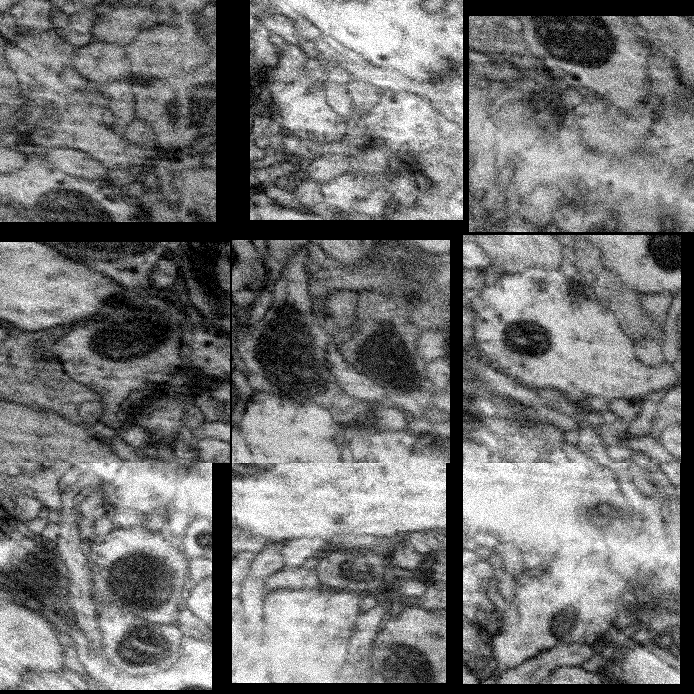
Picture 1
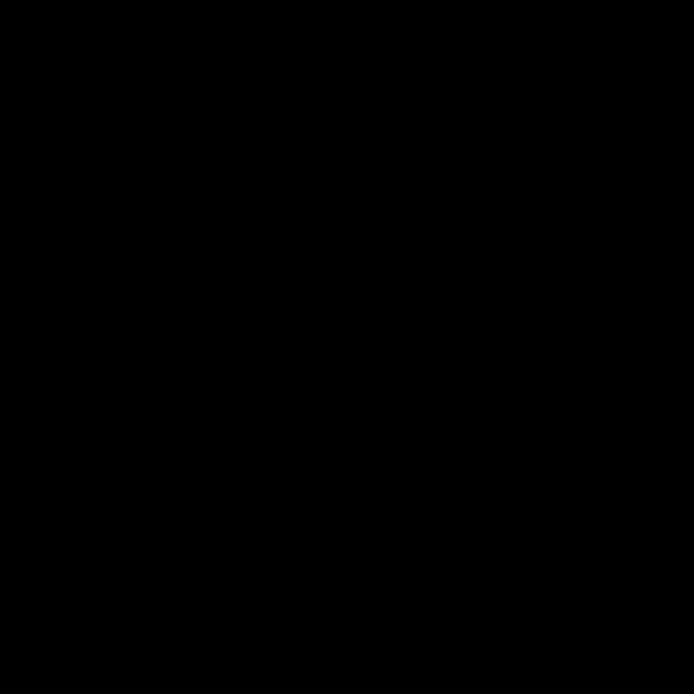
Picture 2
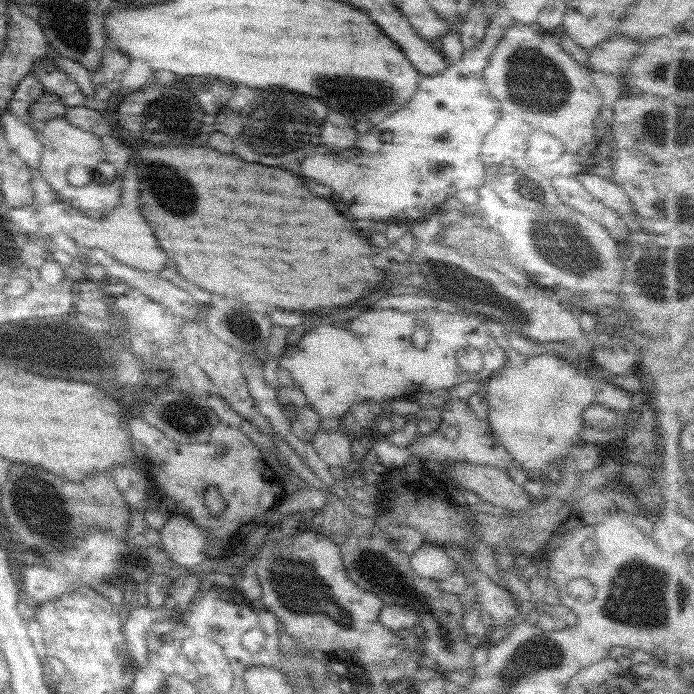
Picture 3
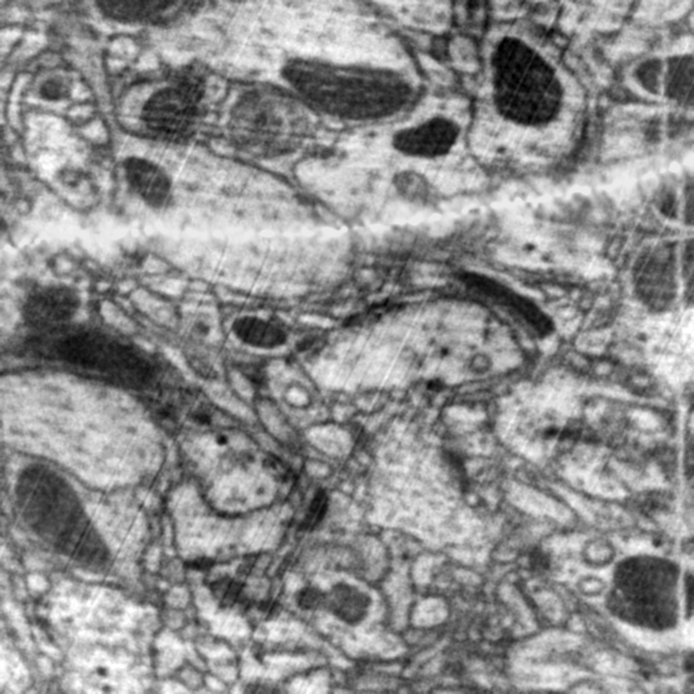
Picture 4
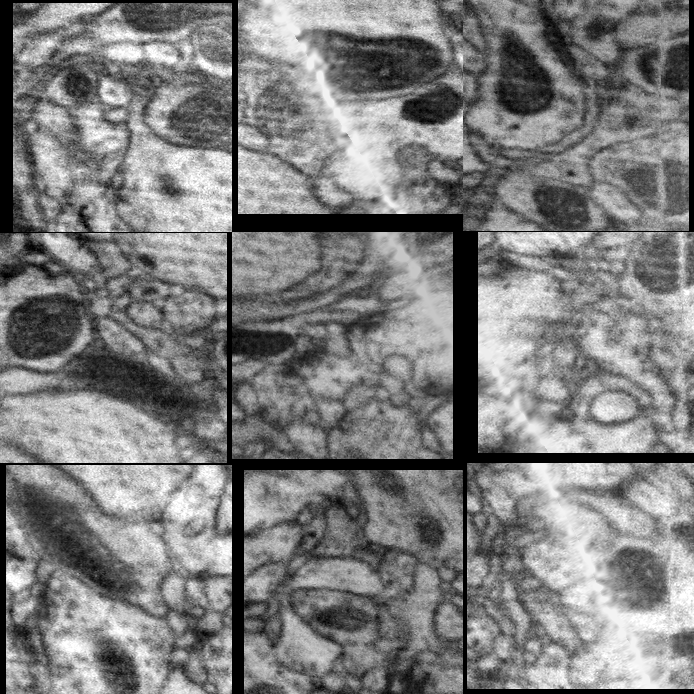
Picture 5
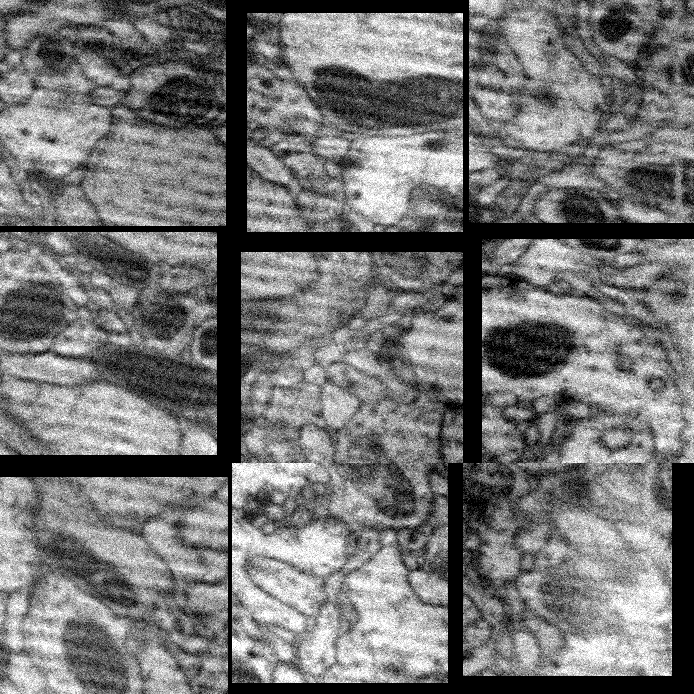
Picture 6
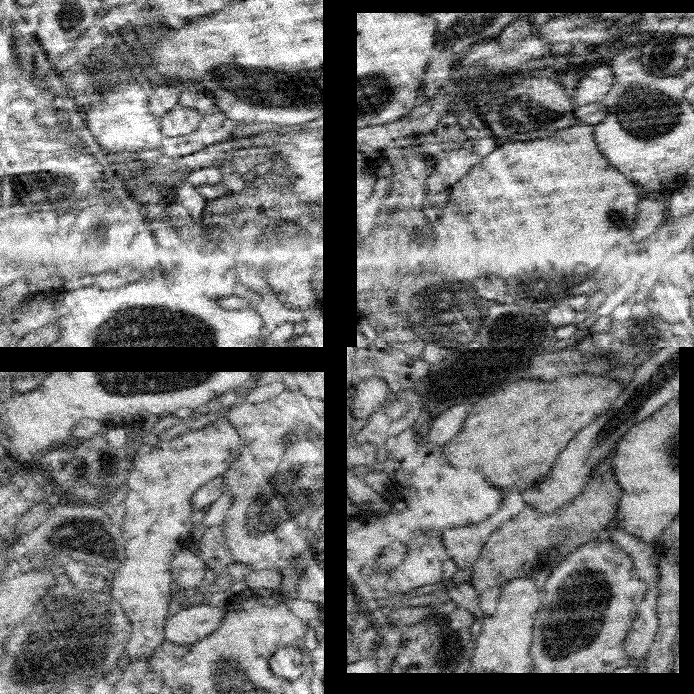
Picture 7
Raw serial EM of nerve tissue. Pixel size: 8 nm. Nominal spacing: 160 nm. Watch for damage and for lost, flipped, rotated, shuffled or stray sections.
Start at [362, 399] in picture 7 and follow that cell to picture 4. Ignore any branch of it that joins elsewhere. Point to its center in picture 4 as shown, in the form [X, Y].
[333, 441]

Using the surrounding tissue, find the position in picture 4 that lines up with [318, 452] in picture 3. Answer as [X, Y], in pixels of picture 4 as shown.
[326, 451]

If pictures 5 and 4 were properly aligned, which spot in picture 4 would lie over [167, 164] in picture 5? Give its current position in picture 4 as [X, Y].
[141, 155]

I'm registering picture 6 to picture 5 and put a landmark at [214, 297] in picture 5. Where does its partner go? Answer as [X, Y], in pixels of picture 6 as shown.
[199, 279]

